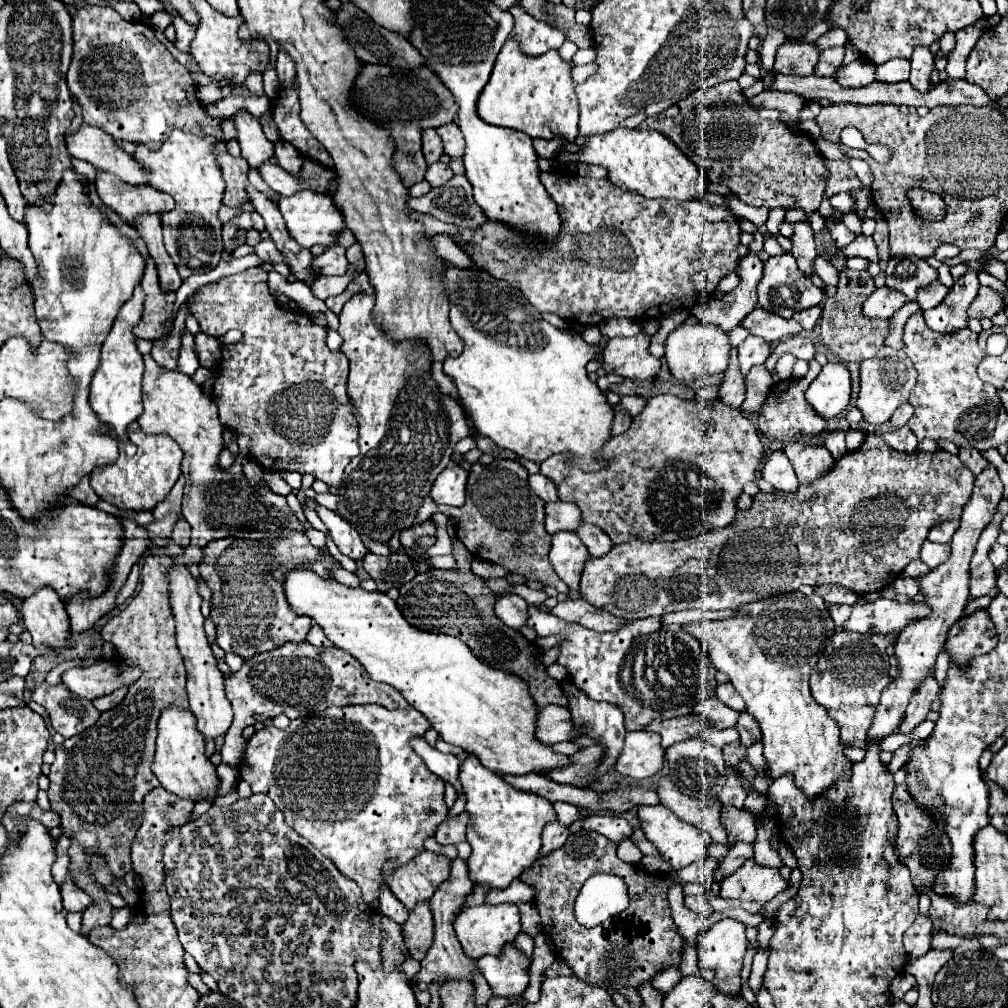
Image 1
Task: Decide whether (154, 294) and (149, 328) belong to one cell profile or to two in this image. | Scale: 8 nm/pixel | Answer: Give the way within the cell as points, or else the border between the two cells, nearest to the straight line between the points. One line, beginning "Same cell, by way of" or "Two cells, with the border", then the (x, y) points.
Same cell, by way of (160, 312)

